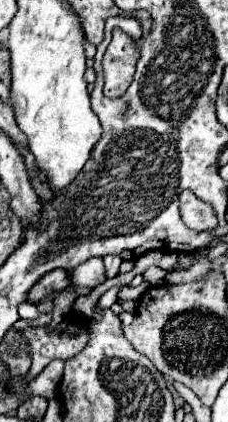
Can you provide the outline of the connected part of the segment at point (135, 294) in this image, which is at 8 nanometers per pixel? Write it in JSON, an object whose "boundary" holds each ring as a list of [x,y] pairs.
{"boundary":[[[143,282],[137,287],[126,285],[120,289],[117,302],[121,303],[124,300],[139,300],[149,287],[147,282]]]}

